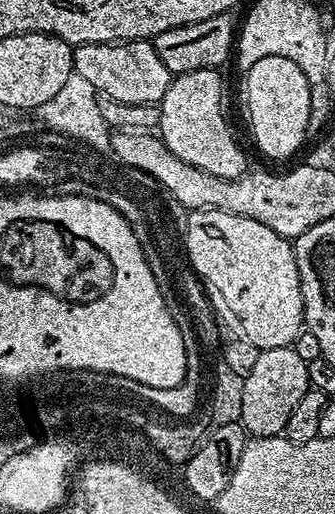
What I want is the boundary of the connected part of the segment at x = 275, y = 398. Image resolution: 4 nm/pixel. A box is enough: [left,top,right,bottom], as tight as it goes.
[240,346,310,437]

